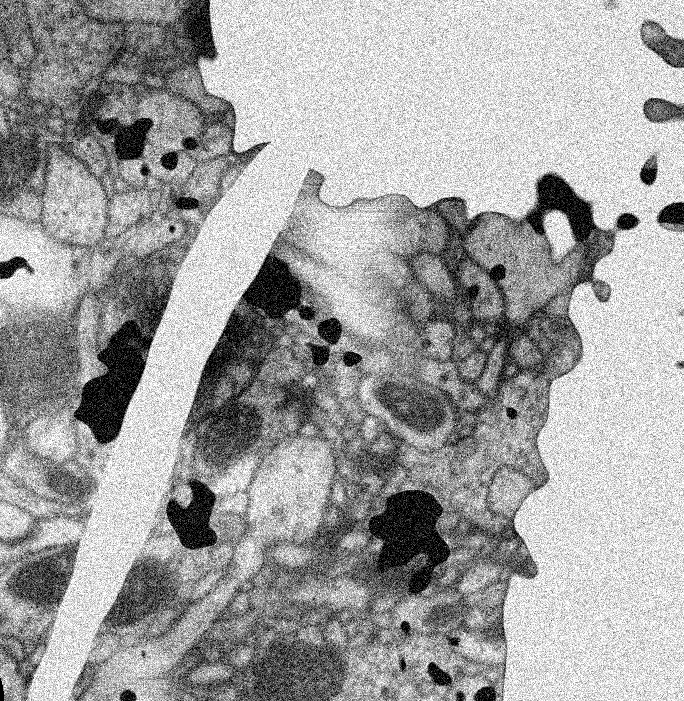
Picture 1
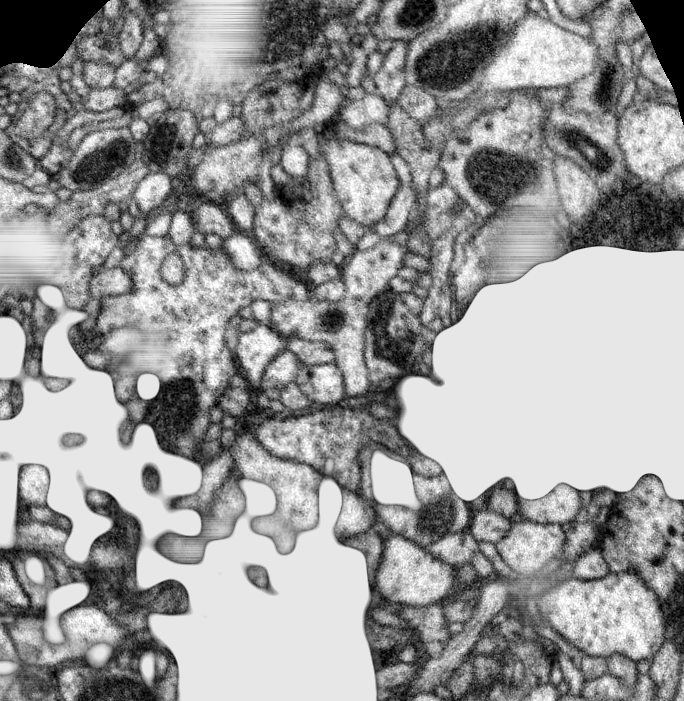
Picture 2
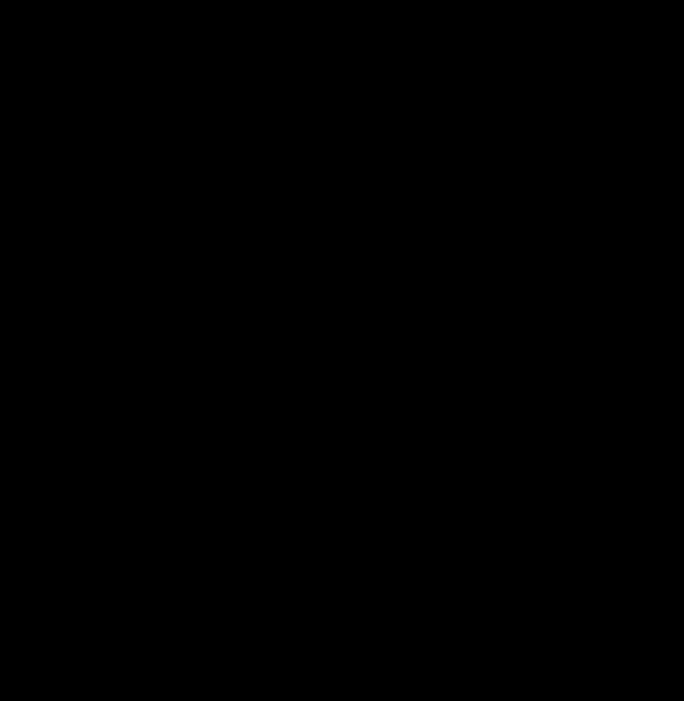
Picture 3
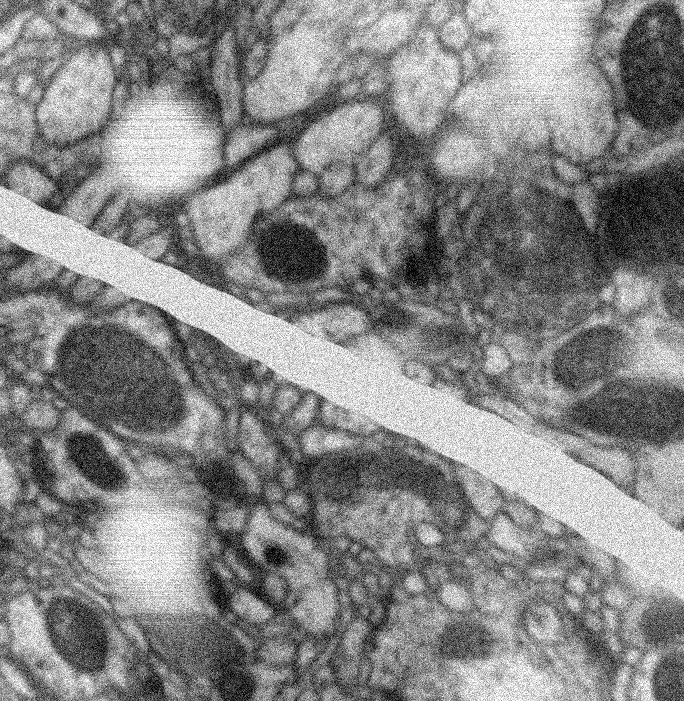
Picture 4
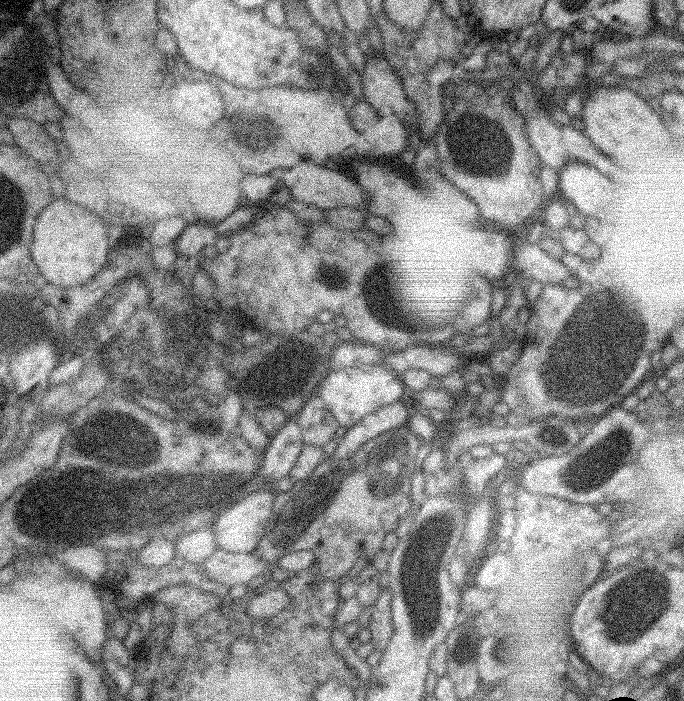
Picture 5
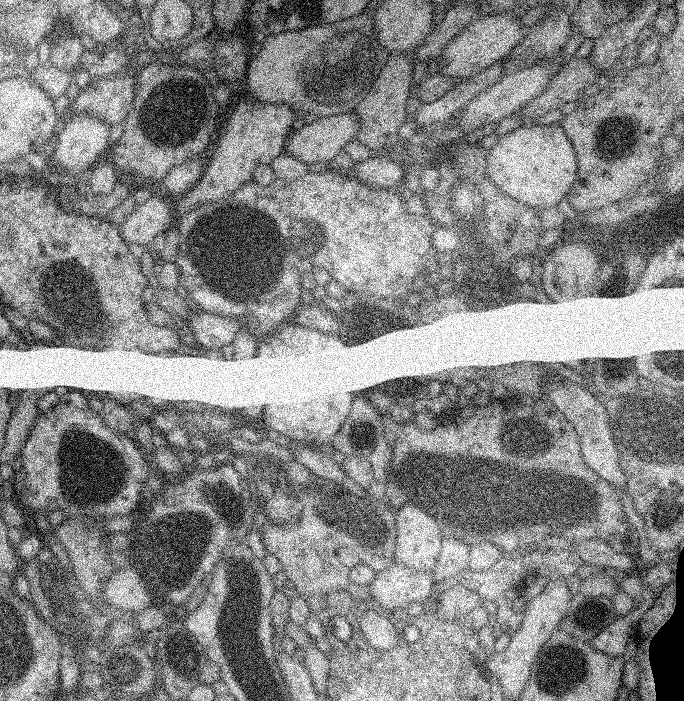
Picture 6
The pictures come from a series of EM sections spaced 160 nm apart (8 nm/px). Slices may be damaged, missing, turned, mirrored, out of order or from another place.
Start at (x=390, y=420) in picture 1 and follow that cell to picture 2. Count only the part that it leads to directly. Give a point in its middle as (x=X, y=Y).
(x=338, y=325)

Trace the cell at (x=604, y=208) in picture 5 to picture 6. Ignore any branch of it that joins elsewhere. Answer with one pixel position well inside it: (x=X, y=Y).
(x=82, y=140)

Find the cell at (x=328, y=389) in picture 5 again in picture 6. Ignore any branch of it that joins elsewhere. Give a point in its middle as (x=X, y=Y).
(x=304, y=410)

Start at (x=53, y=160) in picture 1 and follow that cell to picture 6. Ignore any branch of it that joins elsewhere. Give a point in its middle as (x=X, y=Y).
(x=532, y=166)

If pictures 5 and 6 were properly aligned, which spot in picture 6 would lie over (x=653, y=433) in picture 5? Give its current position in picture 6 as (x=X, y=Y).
(x=30, y=413)

